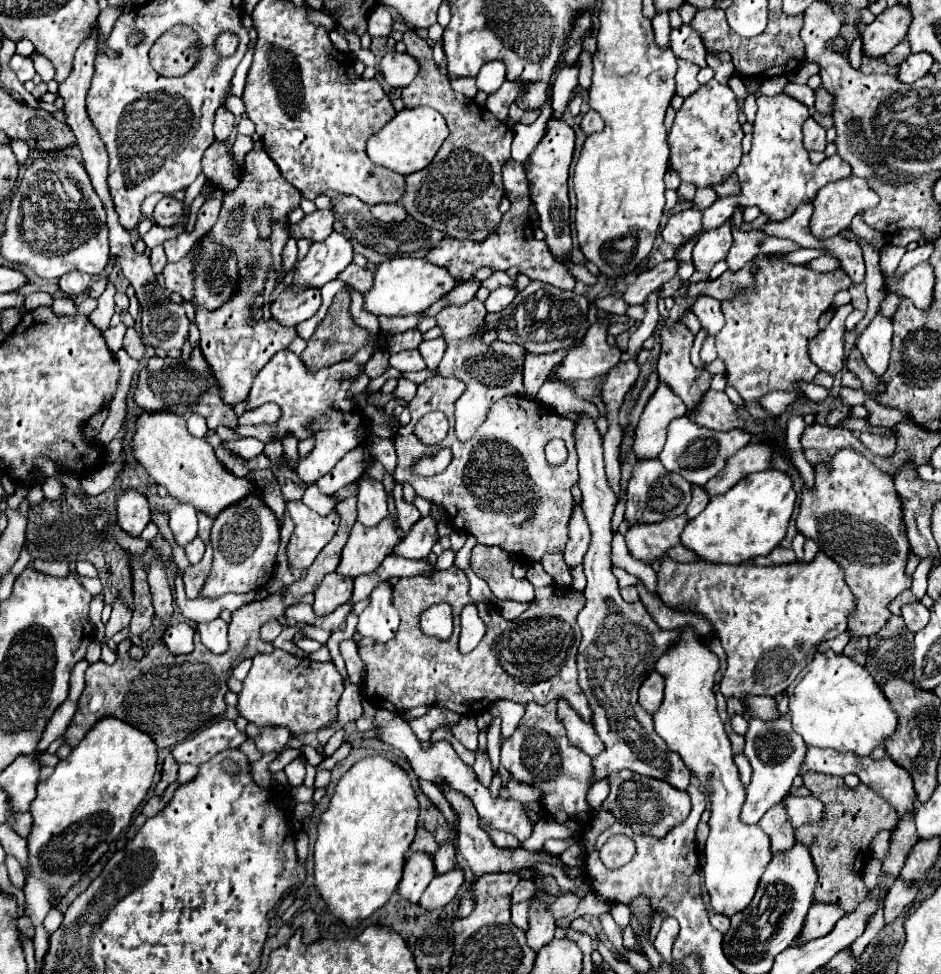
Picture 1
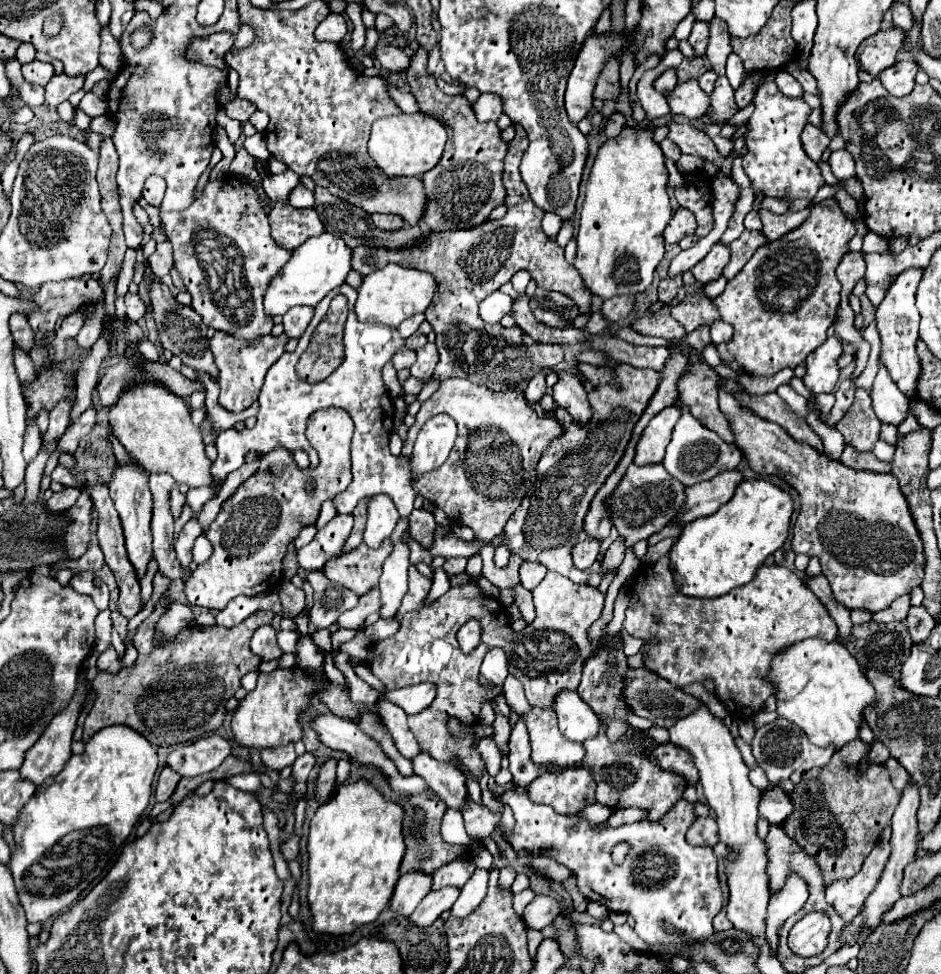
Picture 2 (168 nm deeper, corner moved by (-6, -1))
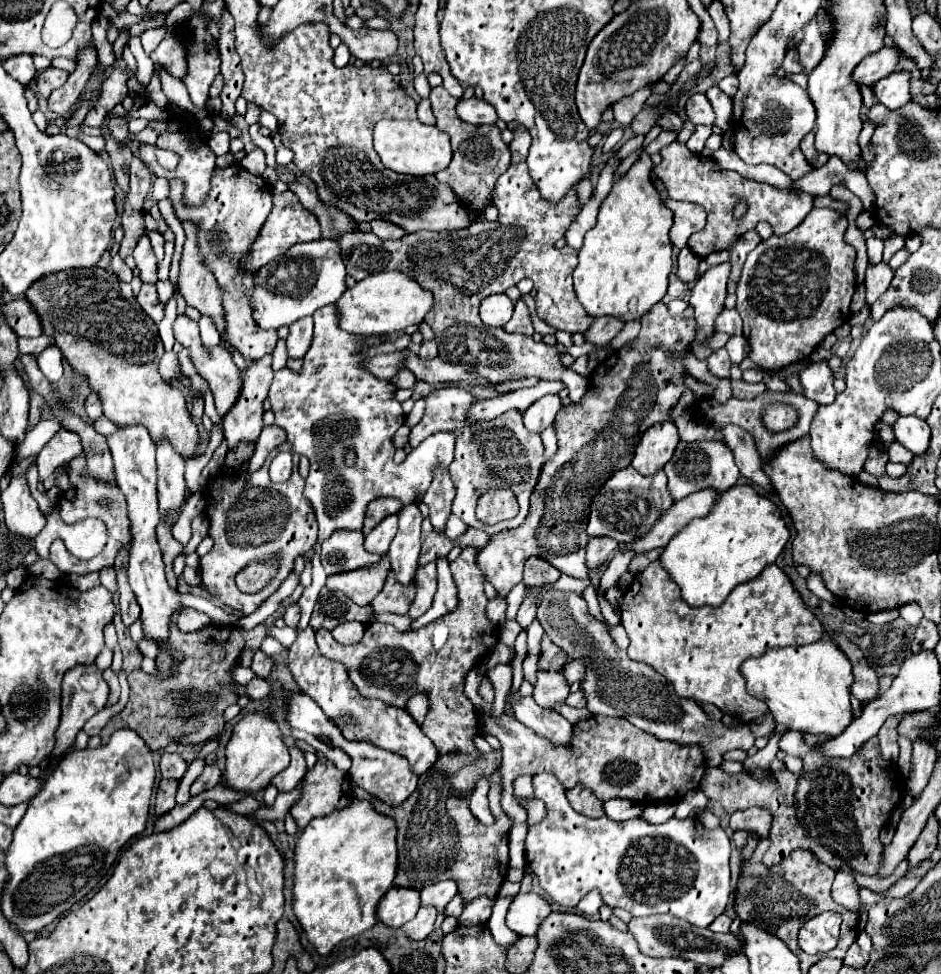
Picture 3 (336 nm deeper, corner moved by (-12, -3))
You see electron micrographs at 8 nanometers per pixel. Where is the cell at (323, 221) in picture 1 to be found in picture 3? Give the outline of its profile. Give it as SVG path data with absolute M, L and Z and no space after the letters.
M285 191L279 195L273 195L273 209L271 215L267 219L267 223L263 225L263 231L259 235L259 239L255 241L255 247L251 249L251 259L247 259L247 267L263 267L265 263L277 259L279 255L283 255L289 247L293 247L295 243L303 243L303 241L315 241L321 239L321 229L319 229L319 221L315 219L315 215L311 215L311 211L303 209L299 199L295 199L293 191Z

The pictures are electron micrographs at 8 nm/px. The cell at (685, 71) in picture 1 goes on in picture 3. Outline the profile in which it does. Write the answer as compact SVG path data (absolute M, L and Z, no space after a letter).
M705 93L691 95L685 103L685 113L687 113L687 119L693 125L701 125L701 123L703 125L713 125L713 119L715 119L715 113L713 113L711 103L705 97Z

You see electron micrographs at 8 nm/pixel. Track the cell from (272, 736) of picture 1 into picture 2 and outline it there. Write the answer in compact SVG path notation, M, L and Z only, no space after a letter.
M289 743L289 745L277 747L277 749L263 749L261 751L261 759L263 759L263 765L267 769L281 771L281 769L293 765L297 755L295 755L295 749L293 749L293 743Z

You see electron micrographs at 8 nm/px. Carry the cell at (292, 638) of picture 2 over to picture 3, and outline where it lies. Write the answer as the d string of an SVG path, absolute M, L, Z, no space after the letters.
M267 635L267 639L265 639L265 643L263 643L261 651L263 651L263 653L267 653L267 655L279 655L279 653L287 653L287 647L281 647L281 645L279 645L279 641L277 641L275 637Z

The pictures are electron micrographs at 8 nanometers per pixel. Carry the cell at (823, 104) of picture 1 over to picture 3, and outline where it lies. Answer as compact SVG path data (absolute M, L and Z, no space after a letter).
M789 49L787 55L785 55L785 61L783 61L783 69L787 73L801 73L801 63L799 63L799 57L797 57L797 49Z

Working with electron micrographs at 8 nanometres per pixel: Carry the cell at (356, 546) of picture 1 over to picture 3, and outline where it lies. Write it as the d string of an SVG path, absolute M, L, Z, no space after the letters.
M387 555L381 557L379 563L367 567L367 569L355 569L345 571L339 575L327 577L327 587L333 591L343 591L351 601L357 605L369 605L373 597L383 589L383 583L387 579L387 573L391 571L387 563Z

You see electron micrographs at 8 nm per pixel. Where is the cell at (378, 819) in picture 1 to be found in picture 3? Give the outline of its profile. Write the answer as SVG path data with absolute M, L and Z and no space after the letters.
M351 799L347 807L325 817L315 817L303 829L295 845L293 909L319 955L327 955L339 941L355 937L373 927L377 923L377 915L379 921L387 923L389 927L401 927L415 917L417 909L421 907L419 891L391 887L395 871L395 819L375 811L375 807L371 807L371 803L365 799Z

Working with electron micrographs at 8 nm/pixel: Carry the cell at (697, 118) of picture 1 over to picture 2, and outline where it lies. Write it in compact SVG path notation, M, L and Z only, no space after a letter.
M719 77L715 81L715 91L711 95L711 117L723 125L731 115L735 115L737 105L733 99L733 87L729 85L727 77Z

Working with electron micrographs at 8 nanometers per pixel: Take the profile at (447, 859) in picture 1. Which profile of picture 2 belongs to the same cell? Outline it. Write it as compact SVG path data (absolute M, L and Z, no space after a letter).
M455 859L433 873L433 887L431 889L441 889L441 887L459 887L461 889L469 881L473 871L475 871L473 861Z

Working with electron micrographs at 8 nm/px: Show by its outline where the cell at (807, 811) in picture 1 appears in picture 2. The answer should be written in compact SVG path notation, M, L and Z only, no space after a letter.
M777 787L777 791L763 791L761 793L761 805L759 805L759 817L767 819L769 825L781 825L787 815L791 815L793 803L783 793L783 789Z

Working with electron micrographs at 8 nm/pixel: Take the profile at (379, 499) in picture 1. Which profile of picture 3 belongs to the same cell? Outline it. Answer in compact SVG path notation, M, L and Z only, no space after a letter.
M397 513L385 517L367 537L365 537L365 547L369 553L377 553L377 555L385 555L387 547L391 543L391 539L395 537L397 531Z

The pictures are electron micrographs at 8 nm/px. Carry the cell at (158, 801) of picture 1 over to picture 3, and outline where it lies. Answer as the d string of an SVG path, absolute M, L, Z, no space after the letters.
M211 763L211 767L205 767L205 771L193 781L193 785L191 785L191 795L193 795L193 797L199 795L201 791L215 787L219 781L221 781L221 771L219 771L219 767L217 767L215 763Z

